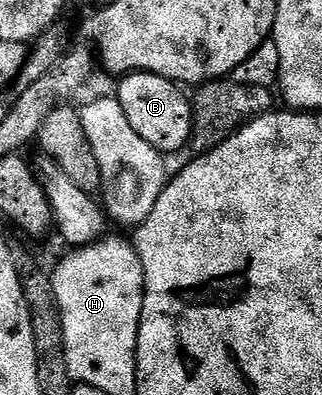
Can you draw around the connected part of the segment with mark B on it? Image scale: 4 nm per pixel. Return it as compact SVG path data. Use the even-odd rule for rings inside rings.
M132 72L120 77L117 97L125 117L129 119L133 132L145 140L145 144L153 144L160 154L170 156L186 147L191 140L191 107L192 103L183 95L184 87L168 78L156 74Z

